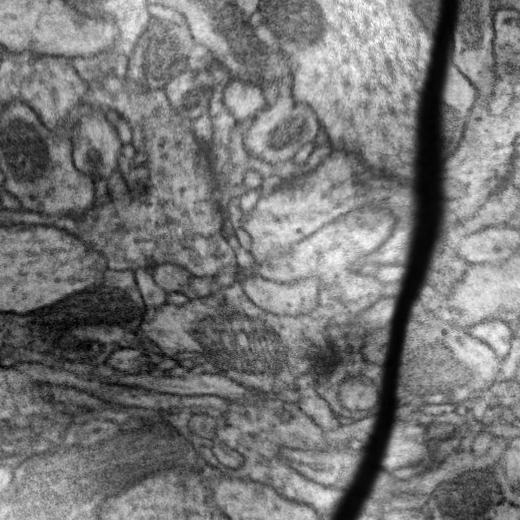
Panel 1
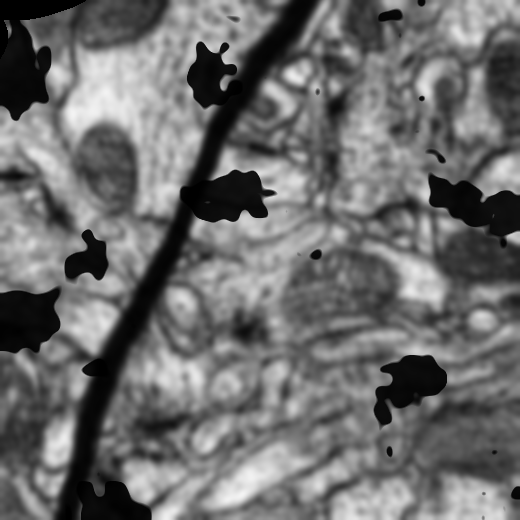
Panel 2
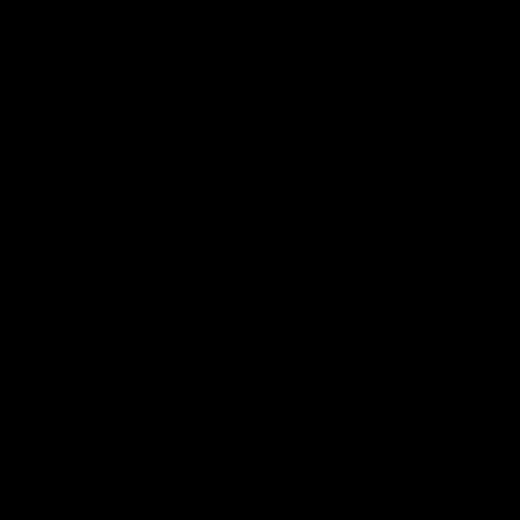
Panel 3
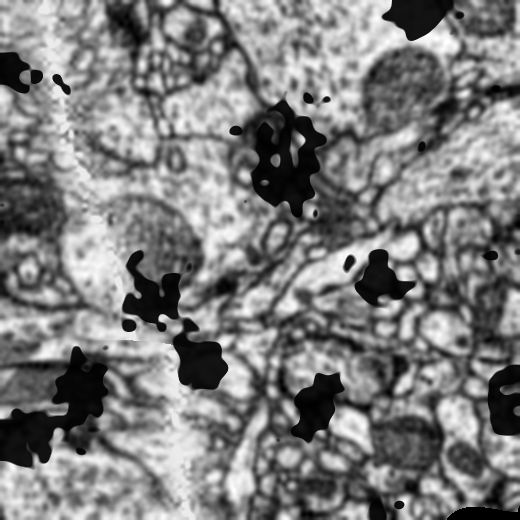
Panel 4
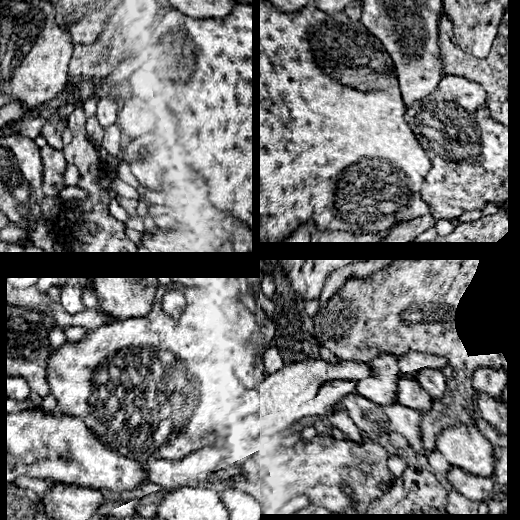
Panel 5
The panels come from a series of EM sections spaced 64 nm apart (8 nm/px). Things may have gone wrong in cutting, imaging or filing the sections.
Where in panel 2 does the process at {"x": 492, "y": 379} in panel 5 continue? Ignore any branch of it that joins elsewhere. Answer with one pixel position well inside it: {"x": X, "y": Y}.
{"x": 49, "y": 351}

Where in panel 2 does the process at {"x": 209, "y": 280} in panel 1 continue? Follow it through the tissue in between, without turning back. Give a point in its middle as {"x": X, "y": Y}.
{"x": 375, "y": 227}

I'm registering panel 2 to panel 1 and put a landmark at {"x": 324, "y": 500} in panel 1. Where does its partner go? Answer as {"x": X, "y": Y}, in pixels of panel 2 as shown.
{"x": 314, "y": 484}

